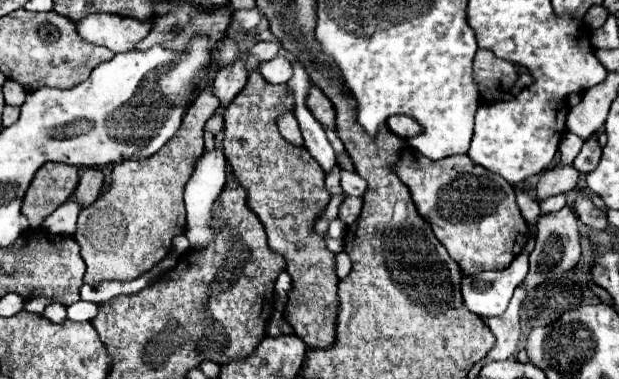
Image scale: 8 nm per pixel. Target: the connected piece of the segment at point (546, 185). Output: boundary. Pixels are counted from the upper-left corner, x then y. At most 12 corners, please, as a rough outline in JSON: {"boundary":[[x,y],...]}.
{"boundary":[[557,163],[537,183],[537,199],[577,187],[579,171]]}

